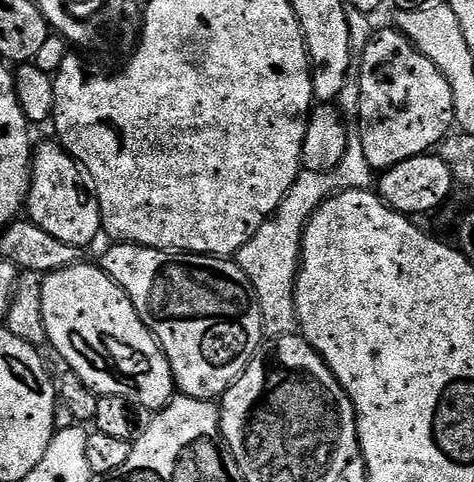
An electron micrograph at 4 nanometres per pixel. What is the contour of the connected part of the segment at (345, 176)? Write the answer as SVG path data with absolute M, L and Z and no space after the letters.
M358 78L347 80L345 89L341 89L337 106L343 113L343 122L347 125L347 148L345 157L337 169L325 173L313 173L302 170L289 193L281 201L274 215L253 233L237 256L240 269L249 277L257 293L257 301L263 318L263 330L268 336L290 335L299 326L299 317L295 308L295 279L299 275L299 262L303 258L303 231L309 220L314 217L320 205L340 191L367 189L372 186L373 172L369 160L365 158L365 145L361 145L361 125L359 124L359 106L361 89Z

